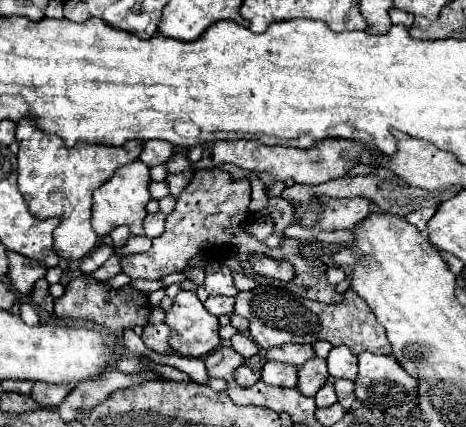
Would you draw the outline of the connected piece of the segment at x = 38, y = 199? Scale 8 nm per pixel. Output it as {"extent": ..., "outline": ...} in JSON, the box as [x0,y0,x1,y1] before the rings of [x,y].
{"extent":[17,117,143,259],"outline":[[[25,117],[17,123],[17,143],[19,143],[19,191],[23,199],[29,203],[31,213],[37,219],[59,217],[61,223],[55,229],[55,251],[63,259],[79,259],[87,255],[95,243],[97,235],[91,227],[91,193],[113,173],[139,159],[143,143],[129,141],[123,147],[109,147],[109,145],[91,145],[91,143],[77,143],[75,147],[65,147],[59,135],[45,133],[37,127],[33,117]]]}

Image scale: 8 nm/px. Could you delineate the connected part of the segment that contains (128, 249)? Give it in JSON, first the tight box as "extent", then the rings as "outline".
{"extent":[115,235,151,255],"outline":[[[131,235],[127,245],[121,249],[115,249],[117,255],[131,255],[131,253],[143,253],[151,247],[151,239],[147,235]]]}

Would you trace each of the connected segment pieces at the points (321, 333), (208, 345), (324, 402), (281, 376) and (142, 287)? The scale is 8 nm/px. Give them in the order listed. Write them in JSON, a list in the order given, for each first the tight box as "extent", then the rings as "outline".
[{"extent":[235,285,391,355],"outline":[[[259,285],[253,291],[237,293],[235,313],[249,319],[249,335],[261,349],[271,349],[285,343],[315,343],[323,339],[333,347],[345,345],[355,355],[363,351],[391,355],[391,345],[387,341],[385,329],[379,325],[367,303],[351,291],[345,291],[343,297],[345,299],[339,305],[325,305],[297,297],[295,293],[281,287]]]},{"extent":[165,291,219,357],"outline":[[[179,291],[173,307],[165,315],[171,327],[171,347],[185,357],[201,357],[211,353],[219,343],[219,321],[213,317],[193,291]]]},{"extent":[315,377,337,407],"outline":[[[329,377],[327,383],[319,389],[319,393],[315,395],[315,401],[317,401],[317,407],[329,407],[333,403],[337,403],[337,395],[335,395],[335,387],[333,387],[335,379]]]},{"extent":[261,361,299,387],"outline":[[[267,361],[261,371],[261,379],[267,385],[275,387],[295,387],[299,381],[299,369],[289,363],[277,363],[277,361]]]},{"extent":[130,279,162,294],"outline":[[[136,279],[132,280],[130,283],[130,285],[133,288],[145,294],[161,289],[162,288],[161,284],[162,284],[161,280],[146,280],[146,279]]]}]

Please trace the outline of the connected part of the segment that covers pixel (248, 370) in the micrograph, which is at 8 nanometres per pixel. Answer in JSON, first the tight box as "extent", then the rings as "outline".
{"extent":[235,363,259,387],"outline":[[[243,363],[243,365],[237,367],[237,371],[235,371],[235,379],[237,379],[237,383],[239,383],[241,387],[251,387],[251,385],[255,385],[255,383],[259,381],[259,373],[257,373],[251,365]]]}

